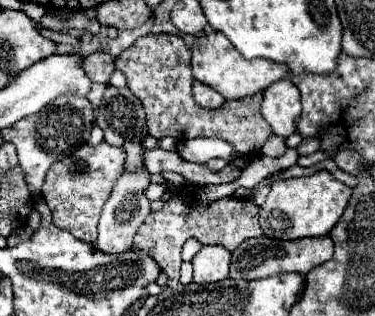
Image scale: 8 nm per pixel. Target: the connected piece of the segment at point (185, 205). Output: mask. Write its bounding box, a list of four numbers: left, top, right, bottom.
[134,193,262,287]

